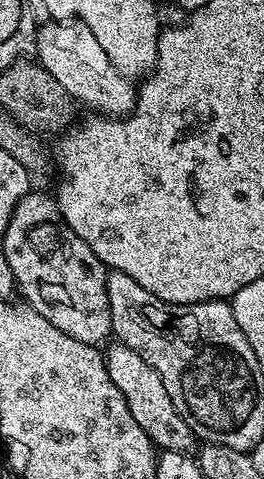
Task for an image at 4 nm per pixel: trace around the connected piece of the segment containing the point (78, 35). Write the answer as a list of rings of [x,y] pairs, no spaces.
[[[49,19],[43,23],[36,32],[36,55],[37,63],[42,65],[44,70],[48,70],[48,74],[52,74],[52,78],[56,78],[56,82],[60,82],[60,86],[64,86],[64,90],[79,105],[87,104],[87,109],[93,110],[95,113],[111,118],[125,118],[130,115],[134,109],[136,99],[136,84],[131,77],[125,76],[109,61],[108,55],[104,54],[104,49],[96,42],[96,37],[89,30],[84,21],[79,19]]]

